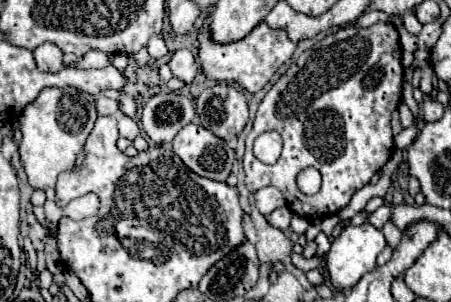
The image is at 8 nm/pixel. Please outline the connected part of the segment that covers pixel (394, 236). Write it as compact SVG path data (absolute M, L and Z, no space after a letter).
M388 221L388 223L382 227L382 233L384 233L384 237L386 237L386 241L388 241L390 247L396 247L396 245L400 243L402 231L400 231L392 221Z

